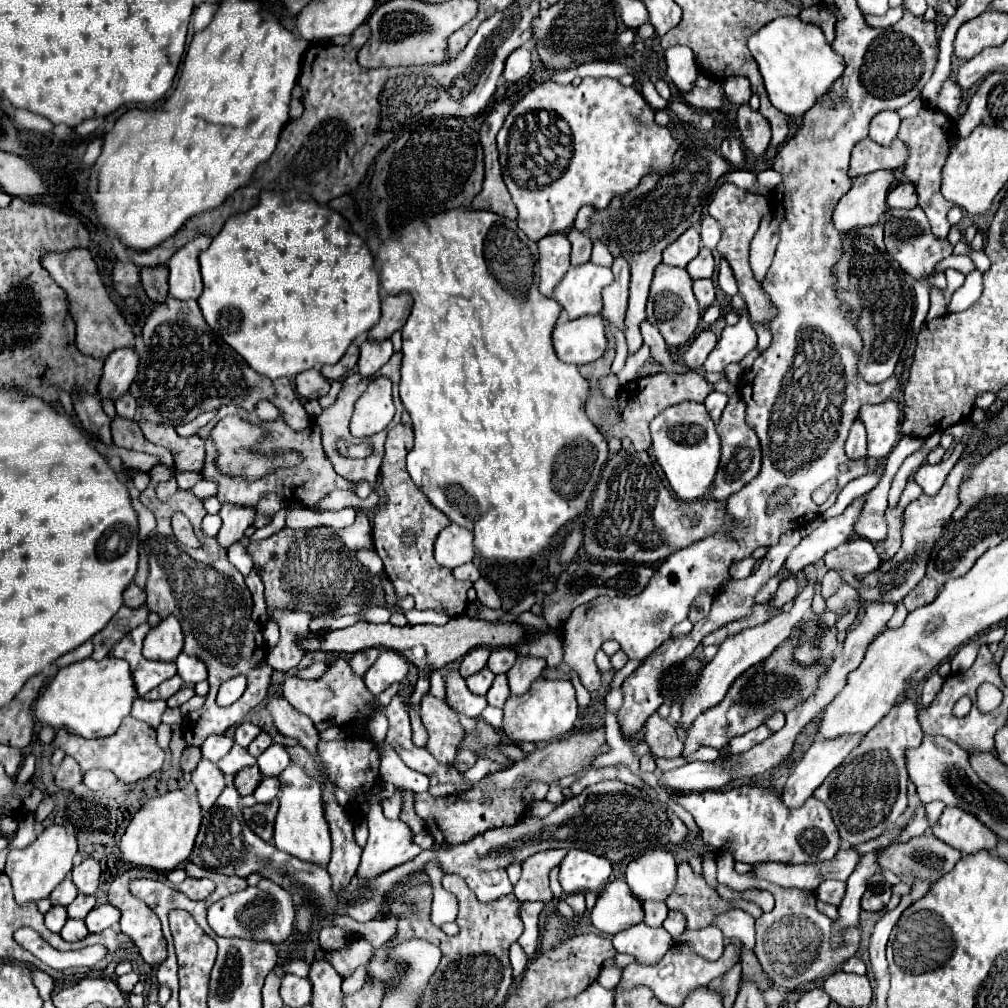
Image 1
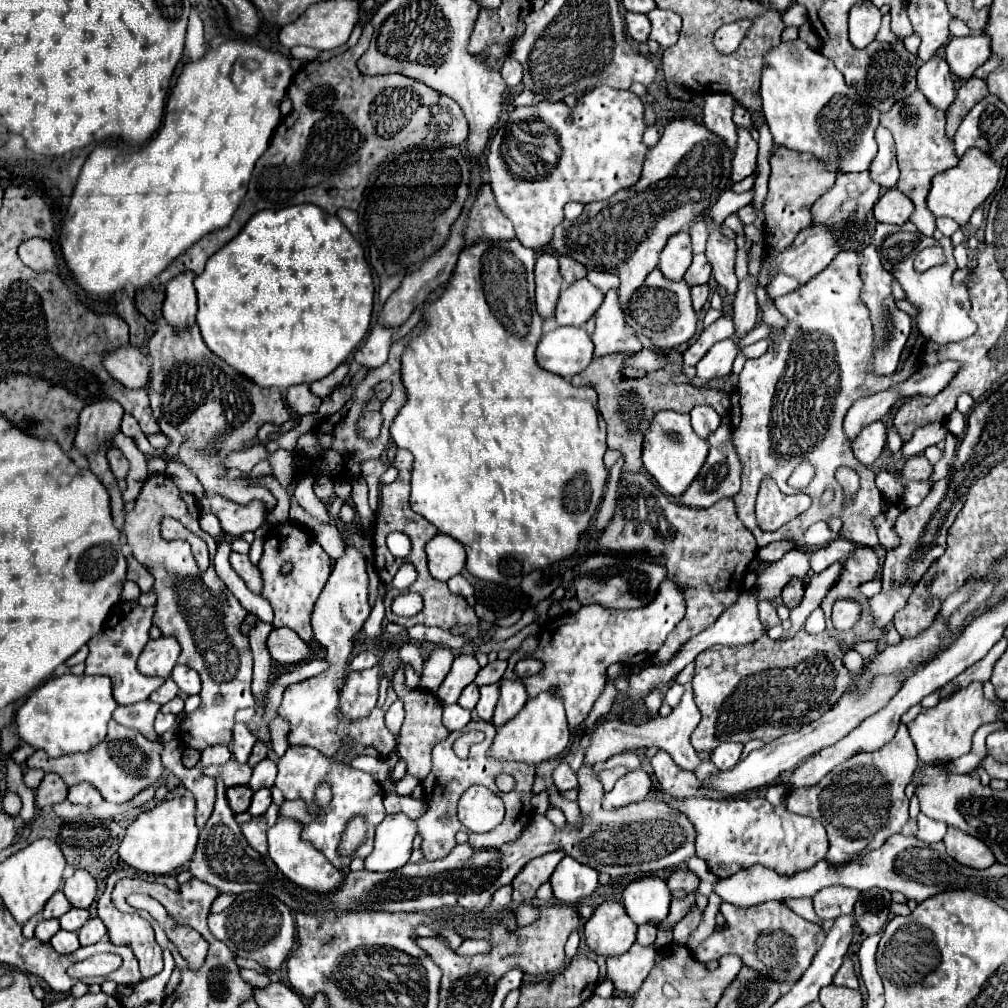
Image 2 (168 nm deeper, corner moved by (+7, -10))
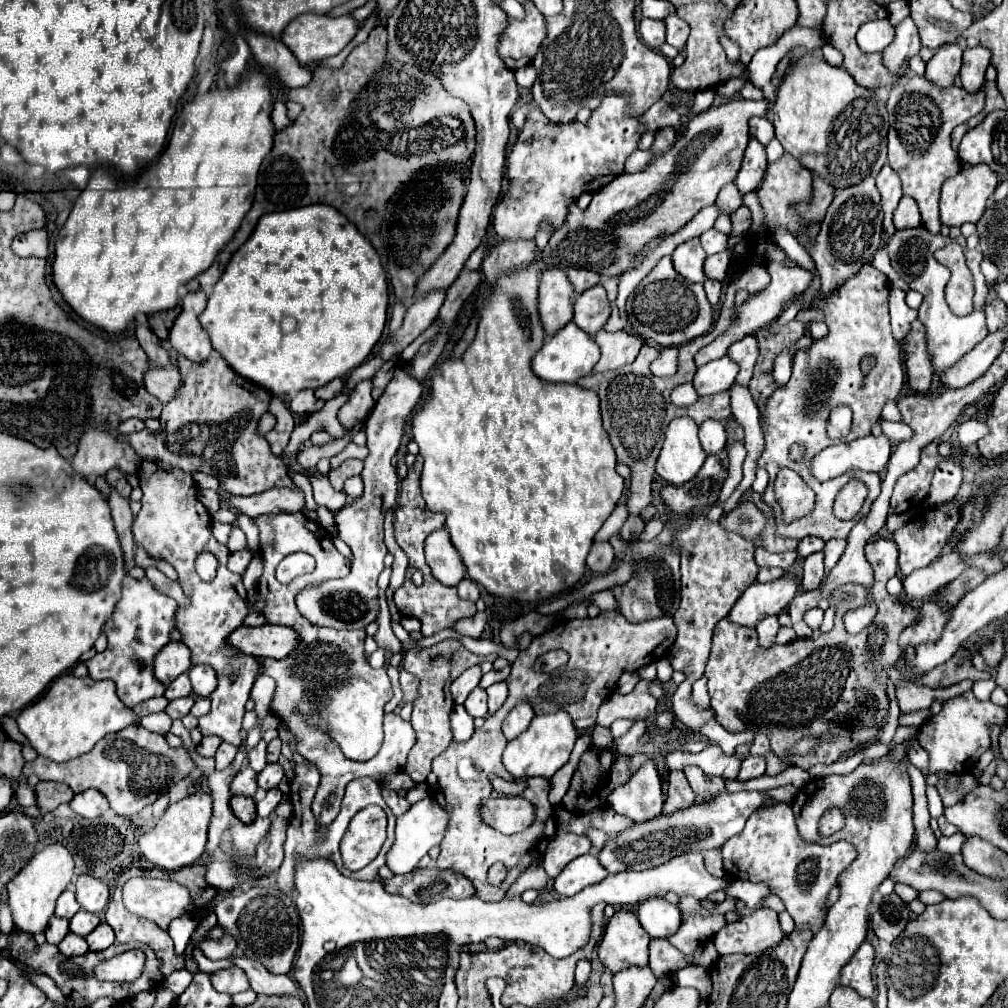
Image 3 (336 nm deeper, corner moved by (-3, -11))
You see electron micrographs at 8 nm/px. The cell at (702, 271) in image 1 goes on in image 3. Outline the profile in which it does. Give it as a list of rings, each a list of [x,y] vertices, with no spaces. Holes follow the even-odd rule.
[[[721,251],[721,253],[713,255],[713,257],[707,257],[707,261],[705,261],[705,275],[709,279],[723,281],[725,275],[727,275],[729,265],[731,265],[731,255],[727,251]]]

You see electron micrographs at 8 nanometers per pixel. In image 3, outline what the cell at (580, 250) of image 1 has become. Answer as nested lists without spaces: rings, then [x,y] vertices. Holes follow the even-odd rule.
[[[569,269],[567,277],[569,277],[571,285],[575,287],[575,293],[583,293],[601,281],[599,273],[587,271],[587,269]]]

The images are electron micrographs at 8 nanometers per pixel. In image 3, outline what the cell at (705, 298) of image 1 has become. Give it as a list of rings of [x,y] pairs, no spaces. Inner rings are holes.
[[[707,279],[705,281],[705,293],[707,293],[707,299],[711,305],[717,305],[719,297],[721,297],[721,281],[717,279]]]

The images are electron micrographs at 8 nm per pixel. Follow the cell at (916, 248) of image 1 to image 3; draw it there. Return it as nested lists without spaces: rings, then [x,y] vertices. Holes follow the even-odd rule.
[[[915,227],[915,229],[901,229],[893,235],[893,239],[889,239],[887,247],[889,247],[889,257],[891,257],[891,265],[893,269],[907,281],[907,285],[915,291],[919,291],[923,295],[923,303],[919,307],[919,319],[925,323],[927,327],[927,351],[931,355],[931,363],[933,363],[933,381],[929,391],[935,391],[941,387],[941,373],[945,369],[949,369],[953,363],[957,363],[965,353],[969,353],[977,343],[981,343],[987,337],[987,325],[985,325],[985,305],[987,305],[987,283],[985,277],[979,269],[983,255],[977,249],[967,249],[965,245],[965,237],[957,237],[957,243],[963,247],[965,257],[967,257],[967,265],[973,273],[975,279],[975,299],[973,299],[973,313],[965,315],[965,317],[957,317],[951,313],[949,305],[945,303],[945,285],[949,281],[949,269],[939,265],[933,257],[933,251],[945,247],[947,243],[951,243],[949,237],[943,237],[941,233],[931,235],[925,227]]]

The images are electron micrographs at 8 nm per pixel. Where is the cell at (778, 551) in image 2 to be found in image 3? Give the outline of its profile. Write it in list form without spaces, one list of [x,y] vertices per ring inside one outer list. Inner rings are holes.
[[[805,537],[805,539],[801,539],[797,551],[799,551],[799,557],[807,557],[807,555],[811,555],[811,553],[821,551],[821,547],[825,547],[825,541],[823,541],[823,539],[817,539],[817,537]]]

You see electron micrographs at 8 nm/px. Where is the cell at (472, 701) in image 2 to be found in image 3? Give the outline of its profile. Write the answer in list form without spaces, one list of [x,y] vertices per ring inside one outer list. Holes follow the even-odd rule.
[[[475,687],[465,701],[465,709],[471,717],[487,717],[487,693],[481,687]]]

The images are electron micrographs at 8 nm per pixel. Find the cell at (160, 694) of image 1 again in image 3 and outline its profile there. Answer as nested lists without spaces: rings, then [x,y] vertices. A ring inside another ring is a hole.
[[[187,673],[179,675],[179,677],[165,689],[165,697],[167,697],[169,701],[179,699],[179,697],[187,697],[187,695],[191,695],[191,683],[189,683],[189,675],[187,675]]]

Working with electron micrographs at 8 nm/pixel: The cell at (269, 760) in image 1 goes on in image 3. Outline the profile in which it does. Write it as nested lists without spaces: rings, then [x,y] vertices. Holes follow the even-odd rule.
[[[269,763],[269,765],[259,773],[257,783],[259,783],[261,789],[267,791],[267,789],[277,787],[281,779],[283,779],[283,767],[281,767],[279,763]]]

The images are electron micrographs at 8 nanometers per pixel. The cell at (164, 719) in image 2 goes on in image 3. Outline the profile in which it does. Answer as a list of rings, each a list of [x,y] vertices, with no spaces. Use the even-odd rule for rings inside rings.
[[[161,711],[161,713],[153,713],[153,715],[147,715],[141,719],[141,725],[149,731],[155,731],[155,733],[161,733],[161,735],[167,735],[169,733],[169,727],[171,727],[173,719]]]

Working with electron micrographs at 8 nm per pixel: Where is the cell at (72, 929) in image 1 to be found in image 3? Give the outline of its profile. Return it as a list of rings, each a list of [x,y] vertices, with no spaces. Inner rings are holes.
[[[69,933],[69,935],[59,943],[59,951],[61,951],[63,955],[71,957],[71,955],[85,955],[85,953],[89,951],[89,947],[87,947],[87,943],[85,943],[83,937]]]

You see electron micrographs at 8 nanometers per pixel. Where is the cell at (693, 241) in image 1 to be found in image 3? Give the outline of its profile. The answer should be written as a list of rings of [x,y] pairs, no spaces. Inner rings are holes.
[[[699,239],[685,241],[673,251],[673,265],[679,275],[693,283],[703,283],[705,273],[703,273],[703,261],[705,261],[705,251],[699,243]]]

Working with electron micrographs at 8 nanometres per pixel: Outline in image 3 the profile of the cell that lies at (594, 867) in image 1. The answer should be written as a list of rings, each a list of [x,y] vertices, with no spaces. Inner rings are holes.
[[[583,855],[573,859],[557,877],[555,877],[555,885],[553,889],[563,895],[563,897],[573,897],[575,893],[579,893],[581,889],[585,889],[587,885],[599,883],[607,877],[605,867],[599,863],[599,859],[595,855]]]

